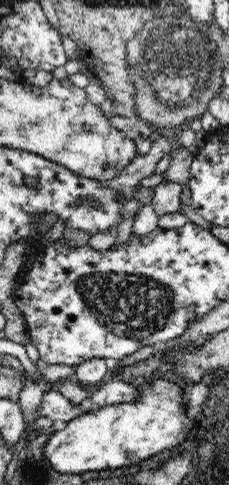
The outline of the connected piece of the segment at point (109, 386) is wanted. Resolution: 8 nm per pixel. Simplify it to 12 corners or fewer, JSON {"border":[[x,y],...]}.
{"border":[[114,379],[96,388],[89,399],[98,408],[135,402],[140,386]]}

